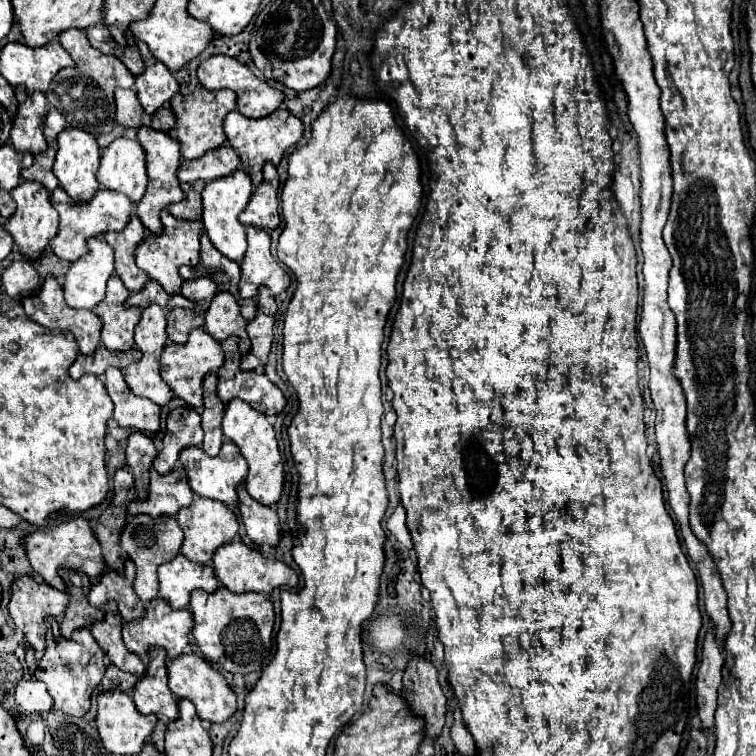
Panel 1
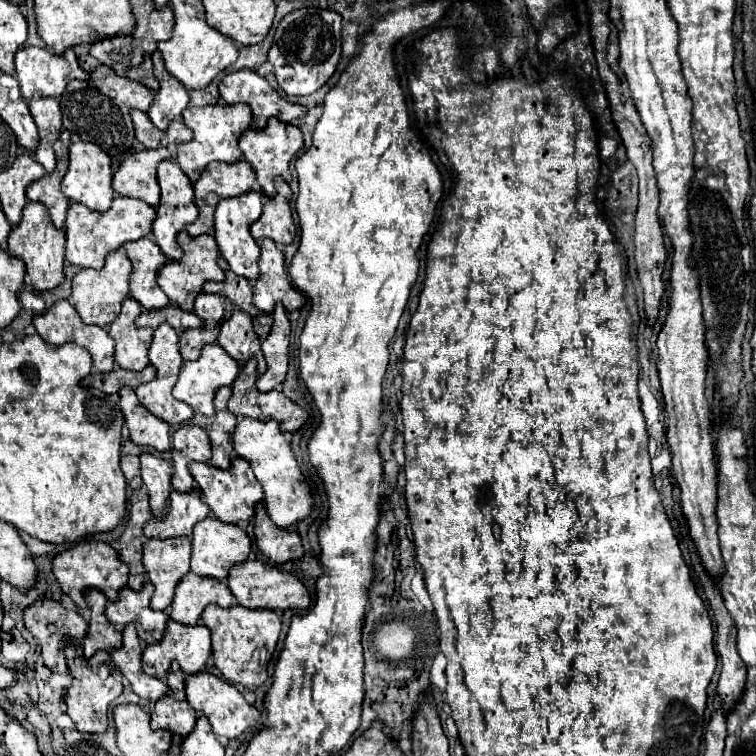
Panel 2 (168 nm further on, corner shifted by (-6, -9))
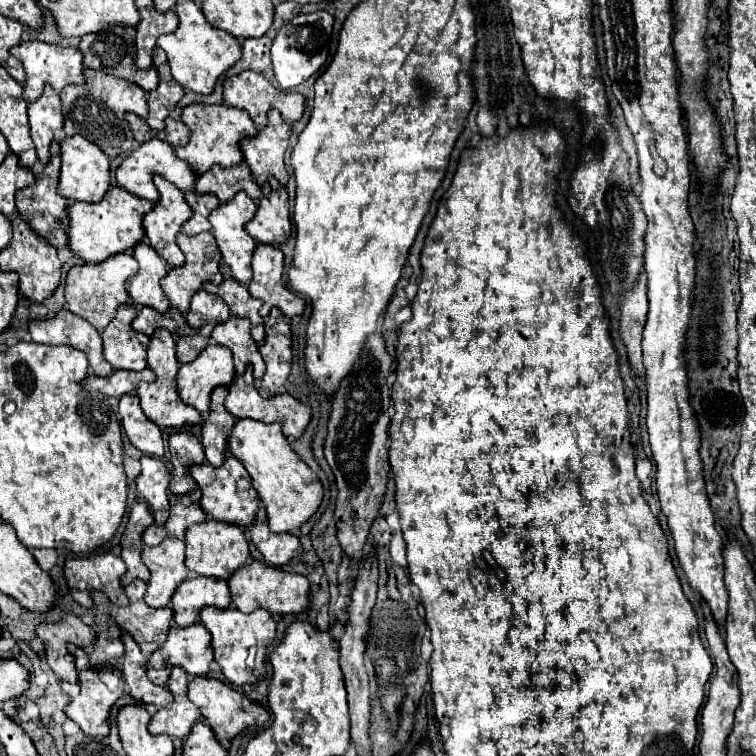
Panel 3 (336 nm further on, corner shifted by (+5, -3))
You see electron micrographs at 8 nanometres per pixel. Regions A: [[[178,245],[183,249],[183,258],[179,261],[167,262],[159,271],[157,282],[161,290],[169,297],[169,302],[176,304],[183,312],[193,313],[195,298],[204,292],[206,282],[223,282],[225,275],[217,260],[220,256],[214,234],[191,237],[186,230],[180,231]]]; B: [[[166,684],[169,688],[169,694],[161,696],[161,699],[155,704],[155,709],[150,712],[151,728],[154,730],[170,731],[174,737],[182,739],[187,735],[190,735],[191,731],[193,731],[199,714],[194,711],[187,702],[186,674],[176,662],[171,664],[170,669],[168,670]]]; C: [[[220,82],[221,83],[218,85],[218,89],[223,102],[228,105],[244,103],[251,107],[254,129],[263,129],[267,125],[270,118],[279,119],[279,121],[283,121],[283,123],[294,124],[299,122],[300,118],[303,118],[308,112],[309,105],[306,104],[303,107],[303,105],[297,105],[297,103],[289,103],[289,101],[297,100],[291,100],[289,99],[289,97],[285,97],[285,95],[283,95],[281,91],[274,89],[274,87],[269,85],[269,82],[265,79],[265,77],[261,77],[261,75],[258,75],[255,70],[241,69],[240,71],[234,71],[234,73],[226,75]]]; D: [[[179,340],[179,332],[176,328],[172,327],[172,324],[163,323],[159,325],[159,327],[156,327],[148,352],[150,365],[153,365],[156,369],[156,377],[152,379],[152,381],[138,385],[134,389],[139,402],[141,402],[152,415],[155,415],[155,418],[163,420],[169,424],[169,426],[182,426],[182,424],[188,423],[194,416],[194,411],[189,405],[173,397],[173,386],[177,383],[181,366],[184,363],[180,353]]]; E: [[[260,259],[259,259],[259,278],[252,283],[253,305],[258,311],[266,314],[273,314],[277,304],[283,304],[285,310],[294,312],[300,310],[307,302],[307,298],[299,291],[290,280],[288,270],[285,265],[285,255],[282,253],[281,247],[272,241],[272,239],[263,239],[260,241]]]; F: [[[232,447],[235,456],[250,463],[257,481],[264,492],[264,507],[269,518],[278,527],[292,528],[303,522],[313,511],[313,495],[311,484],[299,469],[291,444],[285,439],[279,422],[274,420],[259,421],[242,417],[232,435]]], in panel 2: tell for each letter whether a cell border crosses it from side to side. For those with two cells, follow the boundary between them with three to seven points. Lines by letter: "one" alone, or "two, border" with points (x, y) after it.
A: one
B: one
C: one
D: one
E: one
F: one

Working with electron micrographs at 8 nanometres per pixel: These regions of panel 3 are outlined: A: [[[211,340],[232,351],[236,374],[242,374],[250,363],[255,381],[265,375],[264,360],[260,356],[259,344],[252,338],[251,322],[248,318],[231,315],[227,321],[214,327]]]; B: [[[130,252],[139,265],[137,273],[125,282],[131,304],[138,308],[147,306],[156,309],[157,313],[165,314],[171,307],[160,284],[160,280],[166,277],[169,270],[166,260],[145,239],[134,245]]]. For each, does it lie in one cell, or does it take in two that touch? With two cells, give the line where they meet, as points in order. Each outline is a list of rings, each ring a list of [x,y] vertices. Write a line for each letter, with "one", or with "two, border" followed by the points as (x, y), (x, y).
A: one
B: one

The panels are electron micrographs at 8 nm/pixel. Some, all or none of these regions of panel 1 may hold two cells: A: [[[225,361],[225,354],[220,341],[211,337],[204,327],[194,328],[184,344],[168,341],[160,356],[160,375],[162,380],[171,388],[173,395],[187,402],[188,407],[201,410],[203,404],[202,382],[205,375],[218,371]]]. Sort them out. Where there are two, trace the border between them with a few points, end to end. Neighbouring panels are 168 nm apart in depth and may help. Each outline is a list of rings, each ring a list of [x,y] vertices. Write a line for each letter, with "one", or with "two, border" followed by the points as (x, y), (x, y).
A: one

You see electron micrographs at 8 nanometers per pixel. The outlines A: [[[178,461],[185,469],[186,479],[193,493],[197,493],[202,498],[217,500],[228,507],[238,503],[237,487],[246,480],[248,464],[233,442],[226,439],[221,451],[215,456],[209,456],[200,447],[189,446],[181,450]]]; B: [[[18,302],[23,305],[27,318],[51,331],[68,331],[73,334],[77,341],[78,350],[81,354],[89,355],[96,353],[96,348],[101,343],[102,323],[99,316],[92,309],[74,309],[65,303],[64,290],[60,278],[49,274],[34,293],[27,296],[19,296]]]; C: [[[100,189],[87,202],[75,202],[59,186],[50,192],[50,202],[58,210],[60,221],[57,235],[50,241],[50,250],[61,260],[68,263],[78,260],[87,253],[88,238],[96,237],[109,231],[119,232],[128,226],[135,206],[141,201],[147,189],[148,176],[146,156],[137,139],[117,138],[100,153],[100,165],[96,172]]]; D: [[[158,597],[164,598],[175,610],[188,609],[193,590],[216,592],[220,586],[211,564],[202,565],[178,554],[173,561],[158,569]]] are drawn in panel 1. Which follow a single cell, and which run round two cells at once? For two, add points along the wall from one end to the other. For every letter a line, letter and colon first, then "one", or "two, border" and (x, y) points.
A: one
B: one
C: two, border (100, 189), (111, 189), (122, 193), (135, 205)
D: one

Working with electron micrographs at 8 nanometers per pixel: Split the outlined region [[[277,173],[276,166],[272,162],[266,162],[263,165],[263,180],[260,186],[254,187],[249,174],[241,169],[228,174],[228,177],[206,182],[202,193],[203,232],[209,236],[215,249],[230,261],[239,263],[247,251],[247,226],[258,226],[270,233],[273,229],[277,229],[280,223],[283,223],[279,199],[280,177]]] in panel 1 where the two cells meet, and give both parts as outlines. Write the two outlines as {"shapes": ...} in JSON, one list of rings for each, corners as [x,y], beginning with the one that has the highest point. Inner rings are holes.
{"shapes":[[[[272,162],[263,165],[263,180],[260,186],[254,187],[253,195],[245,210],[239,214],[239,222],[247,226],[258,226],[267,233],[277,229],[281,219],[279,180],[276,166]]],[[[238,169],[228,174],[228,177],[216,178],[216,181],[206,182],[202,193],[202,226],[204,233],[209,236],[210,242],[220,254],[230,261],[240,262],[248,243],[246,239],[246,227],[239,222],[239,214],[245,210],[247,203],[253,195],[254,185],[249,174]]]]}

